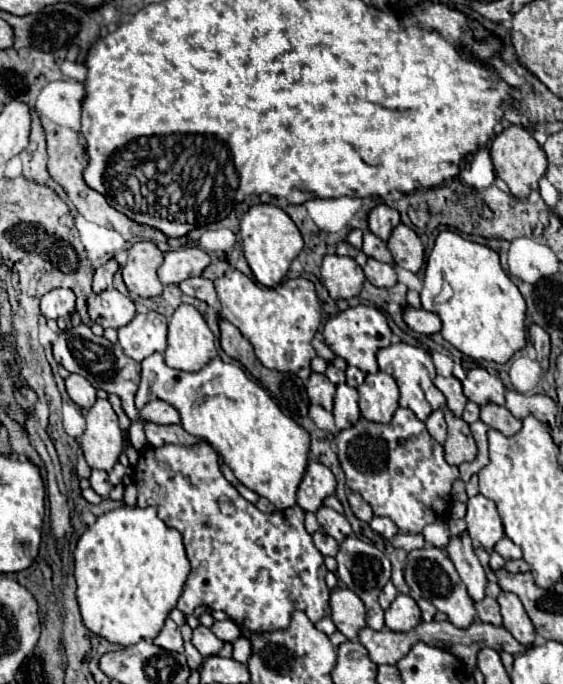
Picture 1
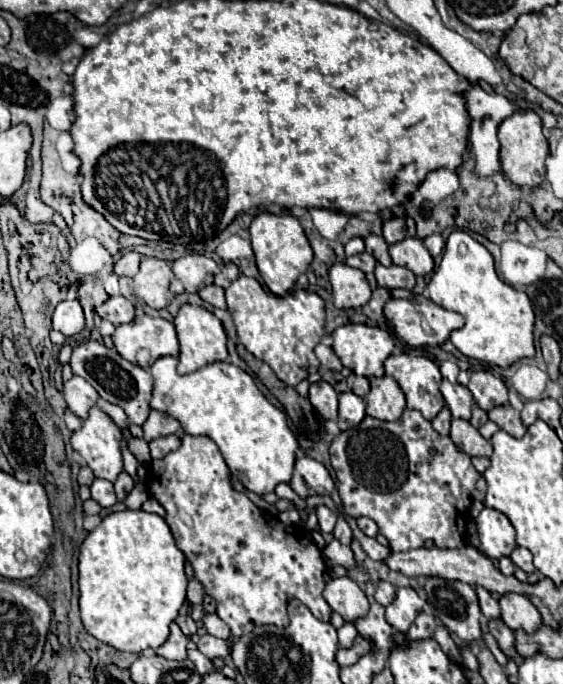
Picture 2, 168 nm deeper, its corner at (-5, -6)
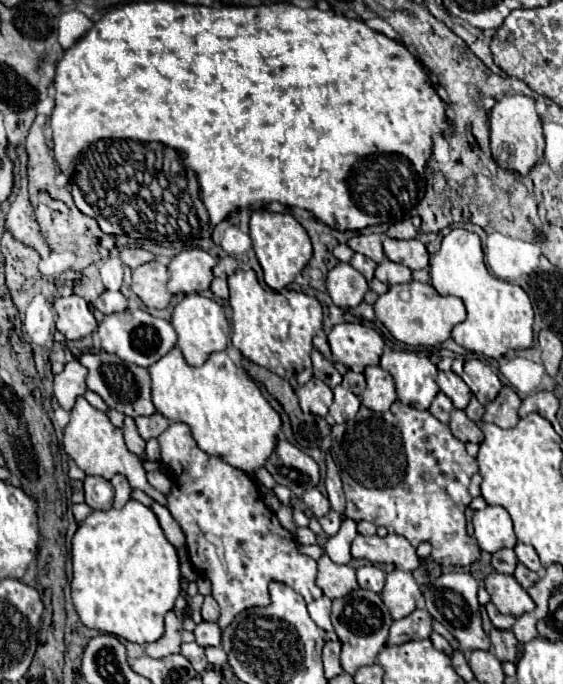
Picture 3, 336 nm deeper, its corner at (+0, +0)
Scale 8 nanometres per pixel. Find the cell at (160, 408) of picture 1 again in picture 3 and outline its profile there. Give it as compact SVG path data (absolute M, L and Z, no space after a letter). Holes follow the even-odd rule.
M156 412L152 416L138 416L136 426L138 426L140 436L144 440L150 440L150 438L158 438L160 432L164 432L170 426L170 422L160 412Z

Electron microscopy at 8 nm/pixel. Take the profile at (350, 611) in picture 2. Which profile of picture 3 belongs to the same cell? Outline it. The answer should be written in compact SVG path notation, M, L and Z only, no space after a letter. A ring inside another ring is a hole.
M326 554L318 560L318 588L330 598L344 598L348 592L354 592L358 588L356 582L356 570L352 566L340 566L334 564Z

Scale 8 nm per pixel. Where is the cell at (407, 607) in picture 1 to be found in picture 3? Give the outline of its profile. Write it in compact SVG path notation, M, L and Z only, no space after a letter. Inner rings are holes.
M392 570L386 576L386 586L380 596L392 618L400 620L416 610L416 600L422 598L422 592L410 572Z

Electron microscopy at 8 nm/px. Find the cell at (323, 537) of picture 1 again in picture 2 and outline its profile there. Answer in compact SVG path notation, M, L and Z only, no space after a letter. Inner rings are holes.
M343 516L337 518L337 526L335 526L335 530L333 530L333 536L335 536L341 544L345 544L345 546L351 544L351 540L353 540L353 530L351 530L351 526L347 524L347 520L345 520Z

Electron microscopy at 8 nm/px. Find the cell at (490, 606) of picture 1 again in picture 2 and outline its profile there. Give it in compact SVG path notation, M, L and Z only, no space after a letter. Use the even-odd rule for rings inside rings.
M491 620L489 622L489 630L491 630L491 634L495 636L495 640L499 642L499 648L503 650L503 654L507 656L507 658L513 658L517 652L515 652L515 632L513 630L509 630L507 626L505 626L505 622L501 622L501 620Z

